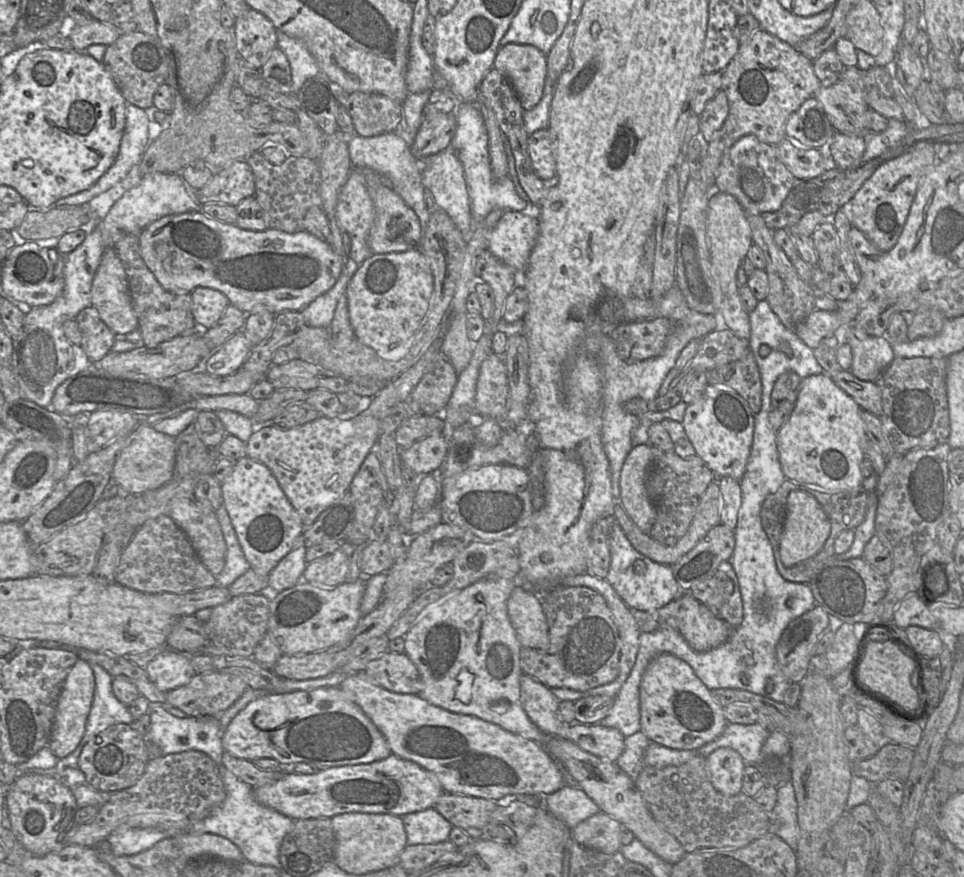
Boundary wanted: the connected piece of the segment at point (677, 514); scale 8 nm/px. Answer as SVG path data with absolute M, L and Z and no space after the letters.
M652 446L653 463L646 478L648 497L656 510L656 518L648 534L661 544L672 546L687 531L700 498L715 474L698 456L682 458L674 449L662 451Z

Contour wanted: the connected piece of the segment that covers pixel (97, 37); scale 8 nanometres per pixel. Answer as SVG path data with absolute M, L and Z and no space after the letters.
M92 19L86 25L76 25L72 31L70 40L75 50L81 50L94 44L109 46L120 35L120 32L114 26Z

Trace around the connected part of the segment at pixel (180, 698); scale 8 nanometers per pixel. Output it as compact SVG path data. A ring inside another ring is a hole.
M195 674L187 684L167 693L166 705L181 710L187 716L219 717L247 688L246 682L233 674Z

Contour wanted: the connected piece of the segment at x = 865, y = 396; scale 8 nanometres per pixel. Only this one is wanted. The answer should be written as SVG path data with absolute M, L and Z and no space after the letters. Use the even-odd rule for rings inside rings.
M841 370L829 376L861 409L877 417L882 414L881 394L875 381L862 381L855 377L850 370Z

